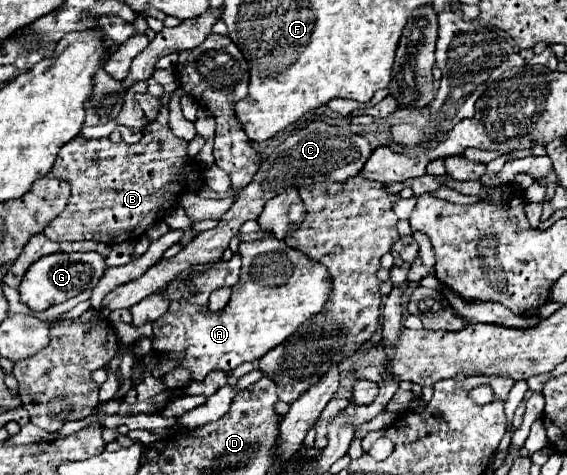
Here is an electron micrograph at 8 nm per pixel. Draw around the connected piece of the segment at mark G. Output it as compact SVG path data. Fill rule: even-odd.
M75 252L75 254L51 254L45 256L41 260L37 260L27 274L23 276L23 282L19 286L19 294L21 294L21 302L25 306L29 306L33 312L43 312L49 306L61 304L77 294L81 294L83 290L91 290L97 286L99 278L105 272L105 258L97 252Z

